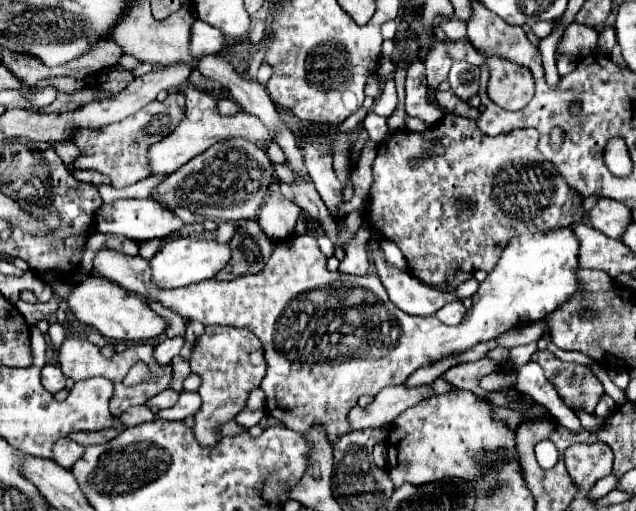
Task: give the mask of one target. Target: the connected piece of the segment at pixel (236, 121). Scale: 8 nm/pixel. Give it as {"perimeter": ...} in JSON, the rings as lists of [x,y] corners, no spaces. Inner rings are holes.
{"perimeter":[[[192,86],[180,88],[180,92],[186,96],[184,118],[172,130],[172,134],[164,136],[160,142],[156,142],[148,148],[148,162],[150,162],[152,174],[172,174],[176,168],[184,166],[188,160],[202,154],[206,148],[210,148],[214,142],[218,142],[222,138],[234,136],[234,138],[246,138],[250,142],[260,142],[260,144],[266,144],[272,140],[272,134],[266,130],[266,126],[256,116],[252,116],[248,112],[238,112],[236,116],[220,116],[214,110],[216,100],[210,94],[200,92]]]}

